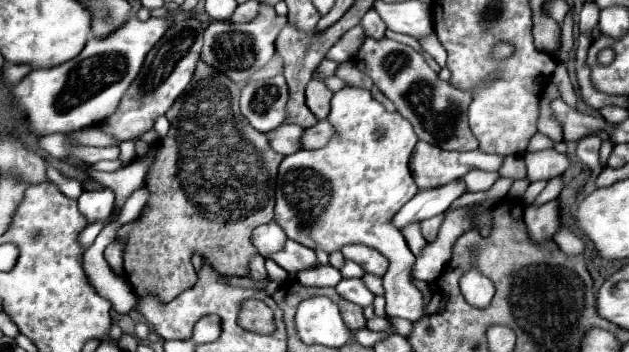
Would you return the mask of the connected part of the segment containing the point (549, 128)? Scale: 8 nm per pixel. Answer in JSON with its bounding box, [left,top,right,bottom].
[537,98,563,140]

